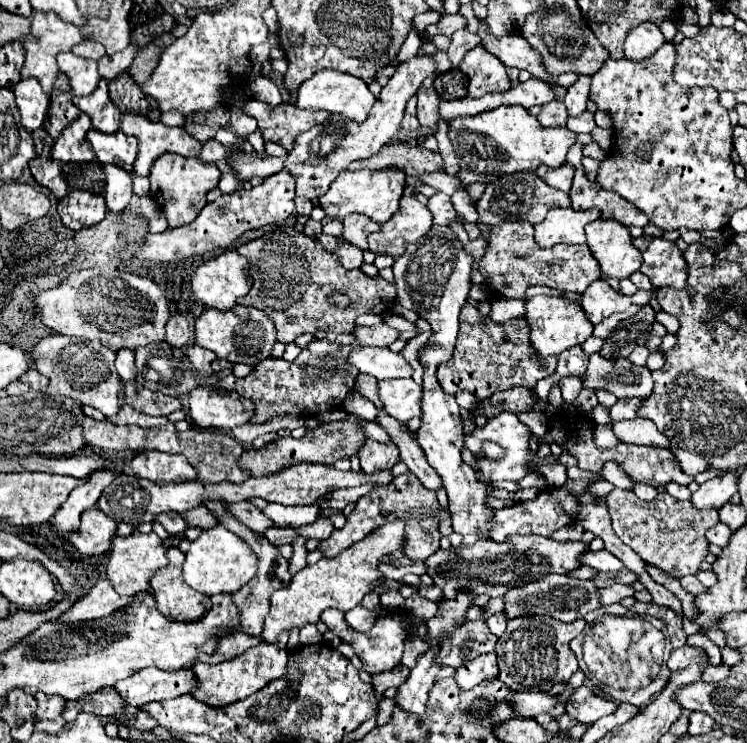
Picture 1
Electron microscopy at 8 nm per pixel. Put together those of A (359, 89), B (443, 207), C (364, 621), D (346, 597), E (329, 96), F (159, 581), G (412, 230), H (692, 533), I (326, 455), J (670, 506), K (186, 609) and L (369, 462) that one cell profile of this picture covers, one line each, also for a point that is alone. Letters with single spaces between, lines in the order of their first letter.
A E
B
C
D
F K
G
H J
I
L

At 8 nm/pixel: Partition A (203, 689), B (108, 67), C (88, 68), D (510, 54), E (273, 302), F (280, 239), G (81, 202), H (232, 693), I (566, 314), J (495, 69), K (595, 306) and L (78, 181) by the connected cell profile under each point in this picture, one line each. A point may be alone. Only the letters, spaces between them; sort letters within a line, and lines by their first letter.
A H
B
C
D
E F
G
I
J
K
L

